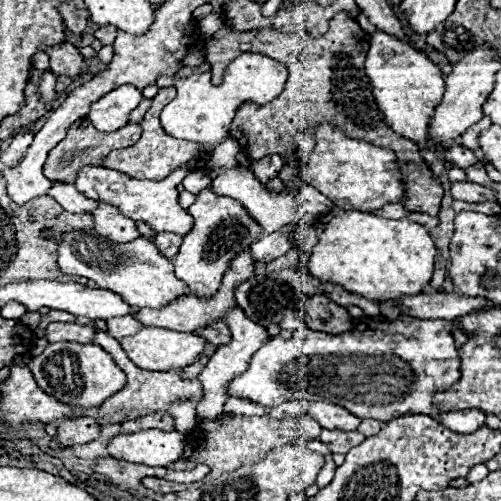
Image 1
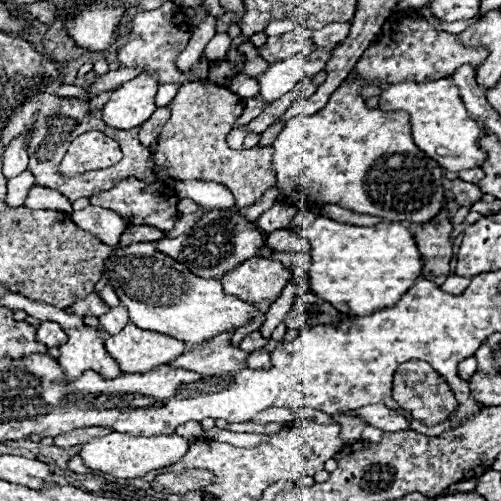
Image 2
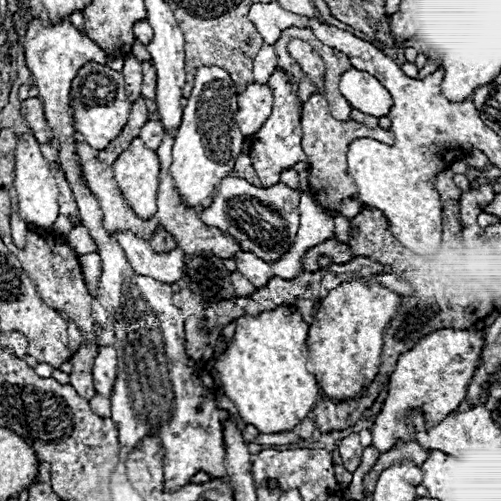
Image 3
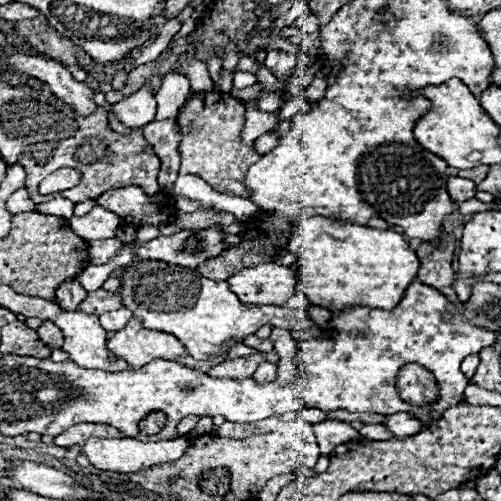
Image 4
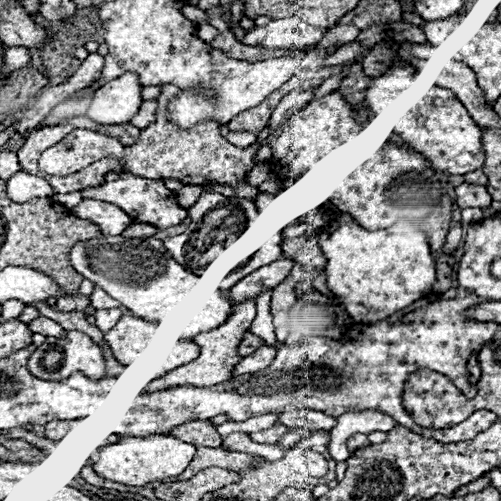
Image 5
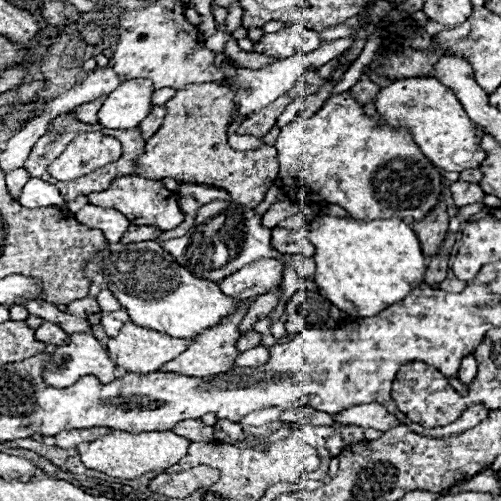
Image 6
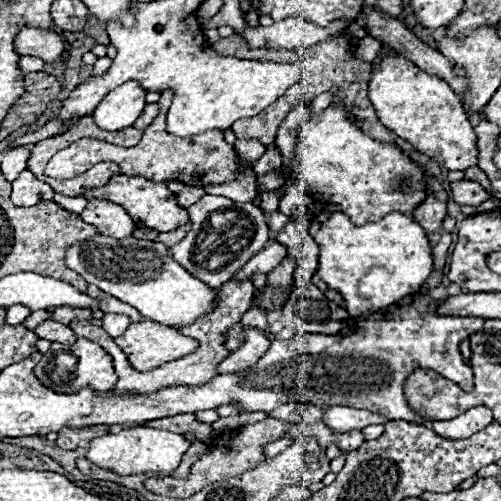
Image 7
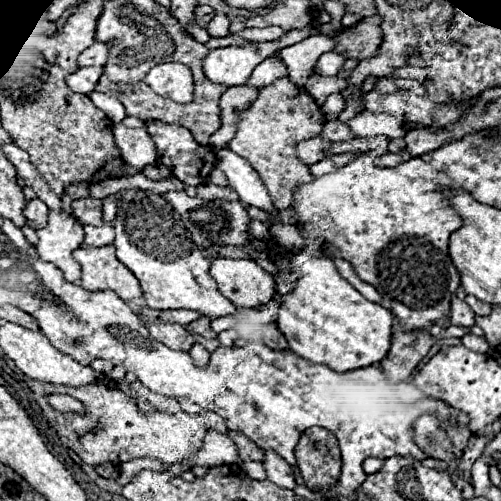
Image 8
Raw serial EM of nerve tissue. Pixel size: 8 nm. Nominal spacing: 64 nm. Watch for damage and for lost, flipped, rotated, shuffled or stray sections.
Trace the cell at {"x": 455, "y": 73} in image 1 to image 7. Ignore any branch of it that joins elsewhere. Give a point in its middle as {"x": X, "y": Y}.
{"x": 486, "y": 58}

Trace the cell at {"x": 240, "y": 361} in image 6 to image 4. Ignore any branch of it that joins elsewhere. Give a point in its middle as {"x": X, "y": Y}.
{"x": 266, "y": 372}

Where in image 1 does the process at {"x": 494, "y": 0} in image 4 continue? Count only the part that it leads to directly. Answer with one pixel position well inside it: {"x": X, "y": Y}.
{"x": 428, "y": 7}

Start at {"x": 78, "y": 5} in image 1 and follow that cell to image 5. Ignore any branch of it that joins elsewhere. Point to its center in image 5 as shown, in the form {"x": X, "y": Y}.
{"x": 54, "y": 5}

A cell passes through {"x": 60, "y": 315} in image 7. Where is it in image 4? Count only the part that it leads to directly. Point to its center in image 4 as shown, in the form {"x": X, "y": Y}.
{"x": 100, "y": 301}

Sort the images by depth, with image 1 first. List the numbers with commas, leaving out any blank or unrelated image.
1, 3, 7, 5, 6, 2, 8, 4

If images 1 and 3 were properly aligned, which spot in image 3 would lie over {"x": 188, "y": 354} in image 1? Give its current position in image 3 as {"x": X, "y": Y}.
{"x": 137, "y": 210}

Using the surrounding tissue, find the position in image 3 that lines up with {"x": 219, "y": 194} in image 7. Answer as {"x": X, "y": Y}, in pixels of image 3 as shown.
{"x": 300, "y": 208}

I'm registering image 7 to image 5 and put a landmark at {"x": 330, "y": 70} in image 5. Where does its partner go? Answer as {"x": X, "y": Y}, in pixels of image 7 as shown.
{"x": 336, "y": 75}

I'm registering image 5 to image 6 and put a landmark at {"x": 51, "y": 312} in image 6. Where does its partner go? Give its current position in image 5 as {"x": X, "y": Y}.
{"x": 45, "y": 306}

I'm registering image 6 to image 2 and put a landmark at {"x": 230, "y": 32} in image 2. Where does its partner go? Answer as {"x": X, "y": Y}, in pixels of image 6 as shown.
{"x": 230, "y": 32}

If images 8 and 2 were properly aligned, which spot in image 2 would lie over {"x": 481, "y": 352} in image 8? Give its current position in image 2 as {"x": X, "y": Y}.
{"x": 500, "y": 212}

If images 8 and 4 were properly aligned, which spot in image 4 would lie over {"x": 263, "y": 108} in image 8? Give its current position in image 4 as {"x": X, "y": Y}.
{"x": 184, "y": 124}

